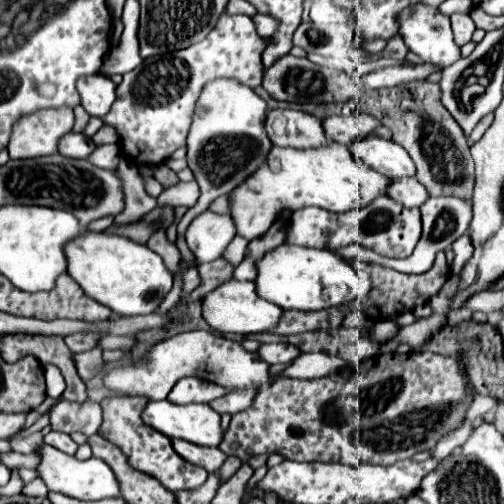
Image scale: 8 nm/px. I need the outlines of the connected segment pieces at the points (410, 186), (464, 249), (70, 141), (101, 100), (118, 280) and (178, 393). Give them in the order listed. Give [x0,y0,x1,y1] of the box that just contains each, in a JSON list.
[[388,178,430,208],[452,234,474,272],[60,134,96,160],[76,74,116,118],[68,232,172,316],[168,377,224,404]]

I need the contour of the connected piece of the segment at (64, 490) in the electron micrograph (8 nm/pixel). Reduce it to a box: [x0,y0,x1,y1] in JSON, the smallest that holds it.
[38,446,120,500]

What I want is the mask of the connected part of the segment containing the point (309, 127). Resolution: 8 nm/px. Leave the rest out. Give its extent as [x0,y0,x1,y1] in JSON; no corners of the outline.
[266,110,332,150]

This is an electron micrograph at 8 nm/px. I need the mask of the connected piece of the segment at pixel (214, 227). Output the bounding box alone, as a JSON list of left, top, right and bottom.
[186,210,236,266]

